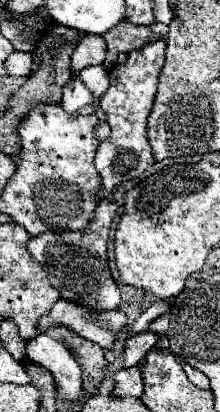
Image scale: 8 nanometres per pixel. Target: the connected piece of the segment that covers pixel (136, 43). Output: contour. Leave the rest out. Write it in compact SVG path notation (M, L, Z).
M120 22L114 28L110 28L104 34L104 40L108 44L108 52L106 52L106 68L112 68L116 64L118 52L130 52L134 48L144 46L146 42L150 42L156 36L166 36L168 34L168 26L156 22L150 26L136 26L132 22Z

